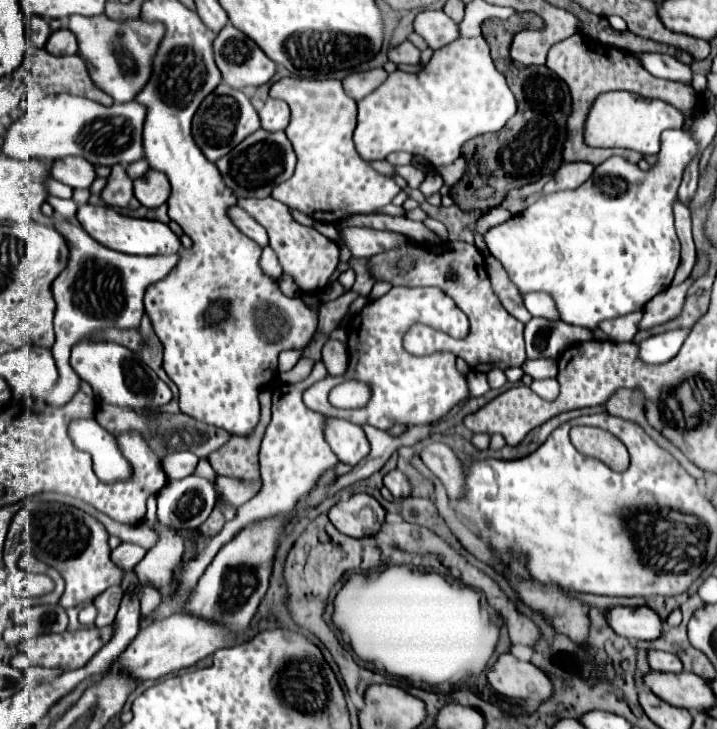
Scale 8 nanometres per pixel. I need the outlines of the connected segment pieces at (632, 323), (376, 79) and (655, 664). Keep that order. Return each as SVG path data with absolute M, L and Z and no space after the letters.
M633 312L629 316L621 316L619 320L603 320L599 328L609 334L609 340L613 342L631 342L637 334L637 324L641 320L641 312Z
M381 68L367 70L367 72L353 72L343 80L343 88L345 88L345 94L349 94L355 102L359 102L367 94L371 94L385 78L387 74Z
M649 650L647 652L647 660L651 670L659 670L659 672L681 672L683 664L677 656L669 654L669 652L661 652L661 650Z

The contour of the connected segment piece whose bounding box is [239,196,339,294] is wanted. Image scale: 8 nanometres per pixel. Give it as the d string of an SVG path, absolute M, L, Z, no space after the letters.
M271 196L261 198L261 200L259 198L239 198L239 206L243 206L259 224L265 226L265 230L269 232L269 246L275 250L275 254L283 266L283 272L287 272L295 278L301 292L311 294L311 292L319 292L327 286L331 274L335 272L335 268L339 264L339 246L333 240L325 238L323 234L319 234L313 228L307 228L307 226L301 226L299 222L295 222L289 214L289 208Z

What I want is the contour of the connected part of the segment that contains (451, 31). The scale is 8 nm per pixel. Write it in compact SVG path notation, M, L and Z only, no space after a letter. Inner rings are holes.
M423 10L413 20L413 30L427 42L431 50L443 48L459 36L457 24L441 10Z

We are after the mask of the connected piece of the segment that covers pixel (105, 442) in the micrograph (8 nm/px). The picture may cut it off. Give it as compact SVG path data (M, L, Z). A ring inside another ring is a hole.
M77 420L71 426L71 438L77 448L93 456L95 474L103 482L127 480L127 476L133 474L131 464L125 462L125 456L117 448L115 436L111 436L95 420Z

